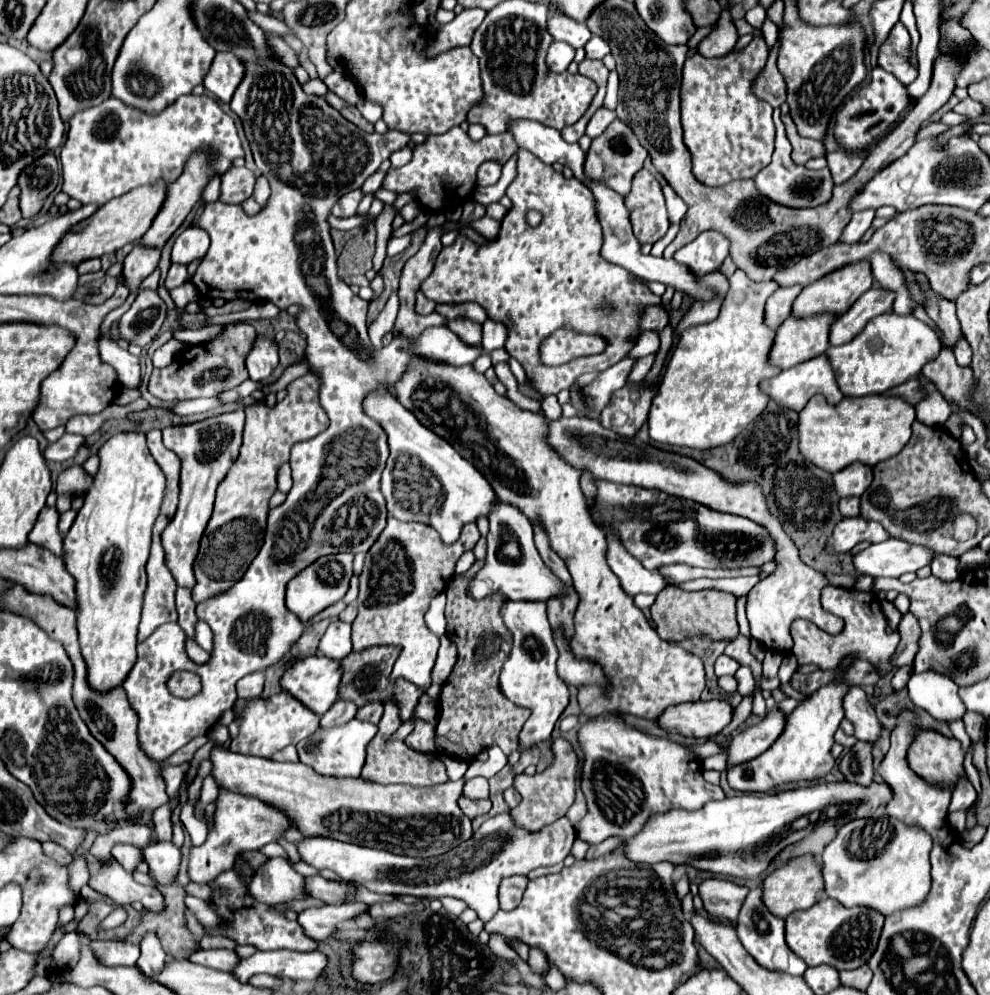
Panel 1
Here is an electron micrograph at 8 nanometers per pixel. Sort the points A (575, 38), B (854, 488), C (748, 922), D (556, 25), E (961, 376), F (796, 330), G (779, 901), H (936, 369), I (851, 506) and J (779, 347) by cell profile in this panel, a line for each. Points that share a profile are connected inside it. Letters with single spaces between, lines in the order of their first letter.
A D
B
C
E H
F J
G
I

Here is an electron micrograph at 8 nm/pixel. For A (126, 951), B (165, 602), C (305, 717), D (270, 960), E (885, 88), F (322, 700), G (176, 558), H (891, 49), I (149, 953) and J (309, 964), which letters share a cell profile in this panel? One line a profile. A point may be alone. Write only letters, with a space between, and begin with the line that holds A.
A
B
C
D J
E
F
G
H
I

